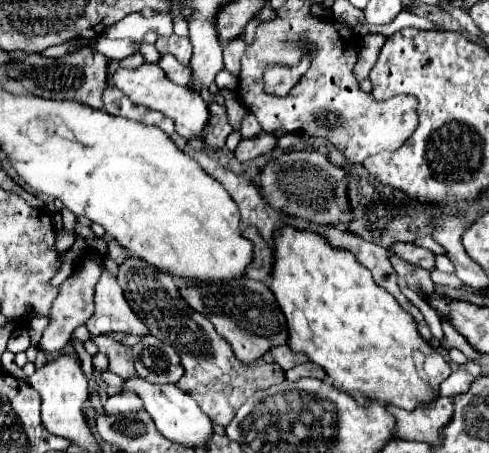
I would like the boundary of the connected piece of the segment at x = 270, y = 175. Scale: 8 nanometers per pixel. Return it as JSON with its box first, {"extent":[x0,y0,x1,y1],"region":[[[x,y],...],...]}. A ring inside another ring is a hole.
{"extent":[259,151,353,229],"region":[[[291,151],[291,153],[279,155],[277,159],[267,161],[259,175],[259,193],[261,193],[261,199],[269,207],[283,211],[287,215],[293,215],[293,217],[307,219],[317,225],[331,225],[337,229],[347,229],[349,223],[353,221],[353,213],[349,209],[349,199],[347,199],[347,171],[343,167],[333,165],[319,151]]]}

